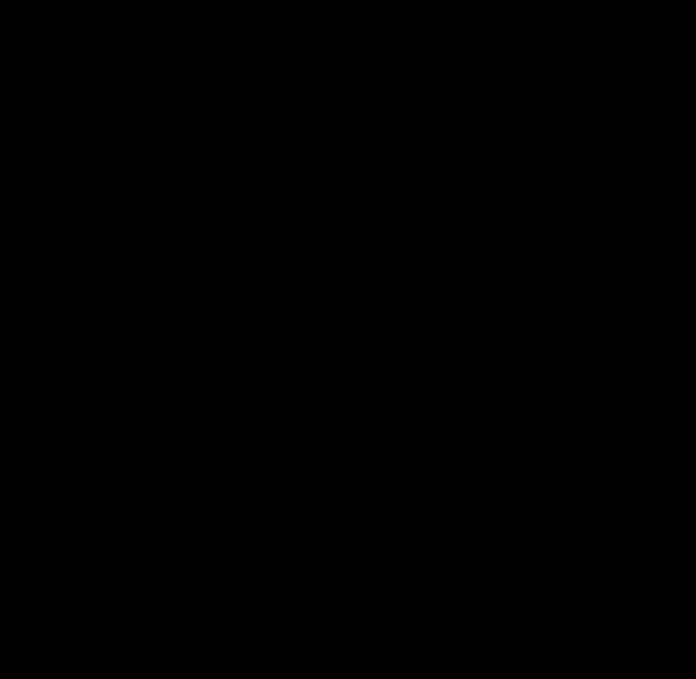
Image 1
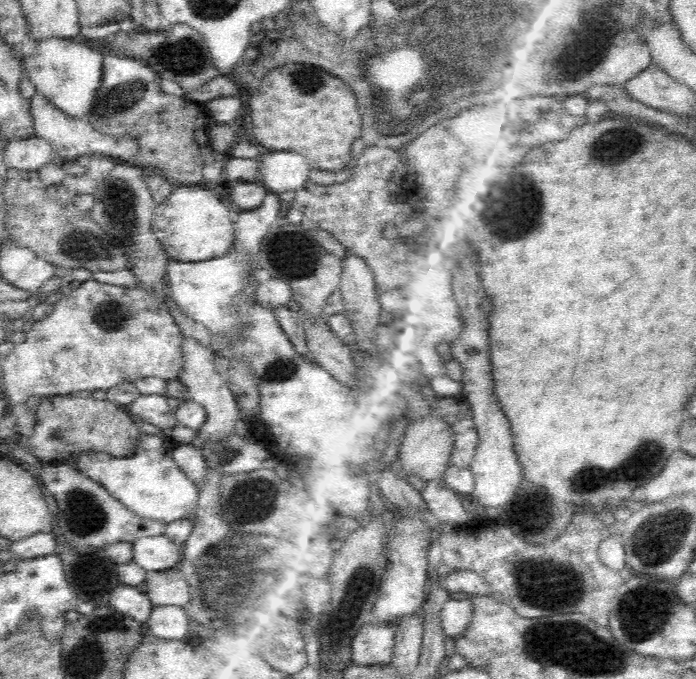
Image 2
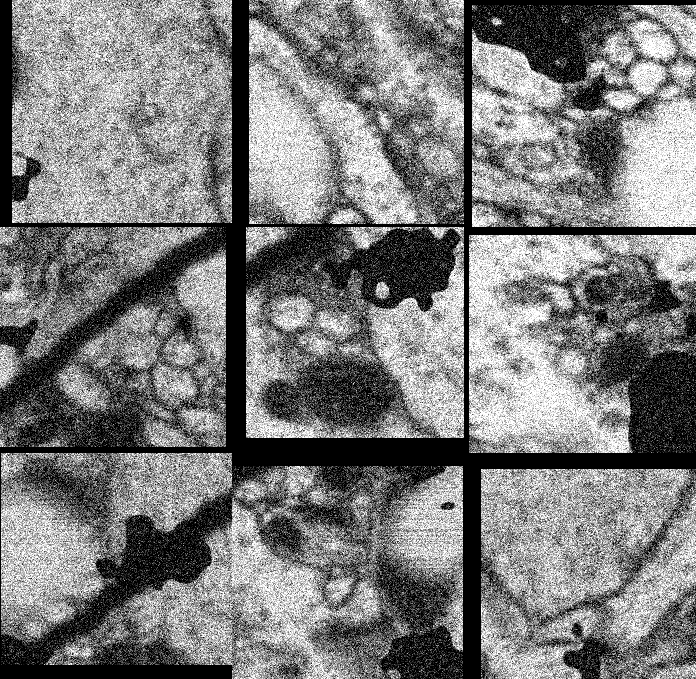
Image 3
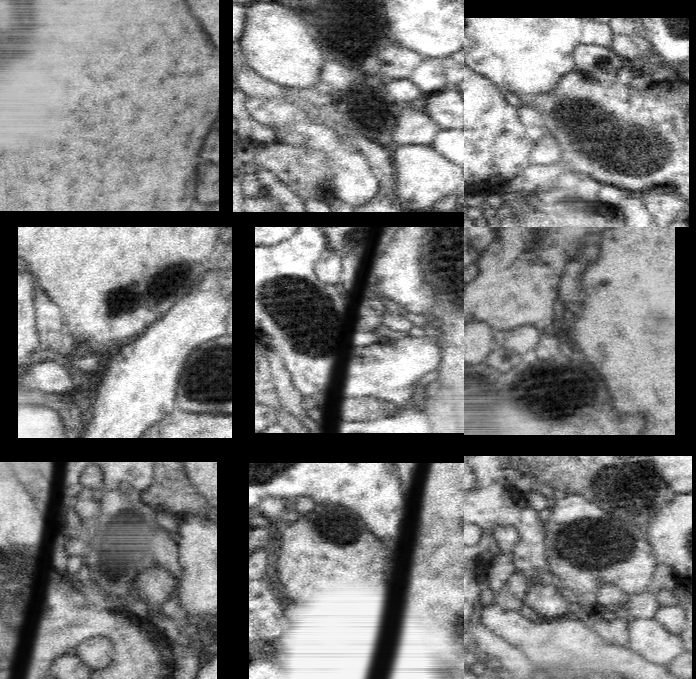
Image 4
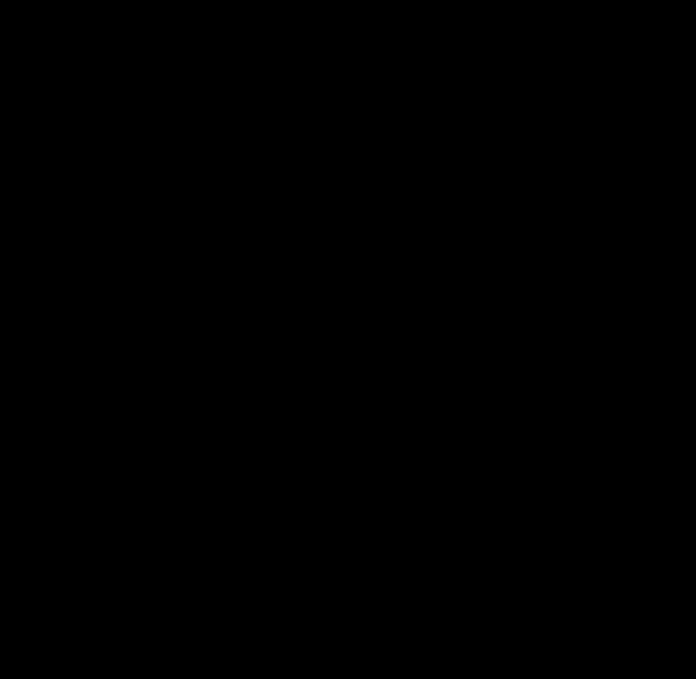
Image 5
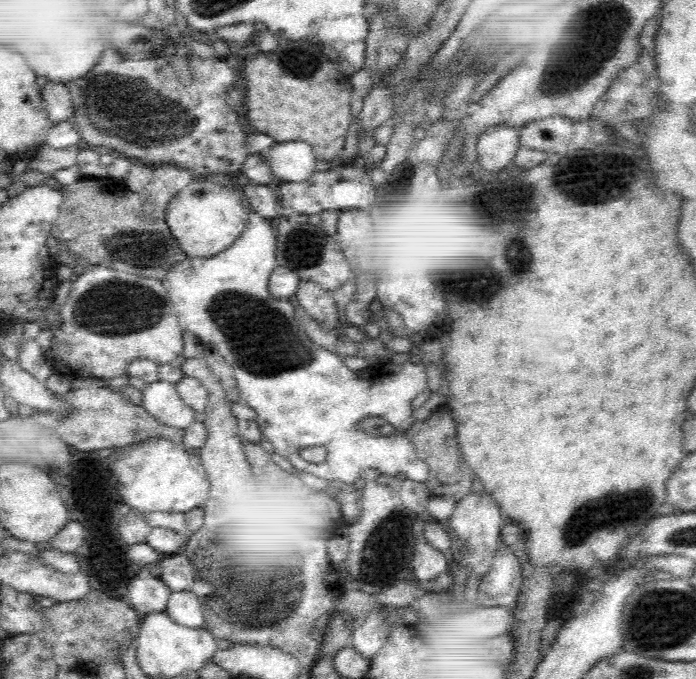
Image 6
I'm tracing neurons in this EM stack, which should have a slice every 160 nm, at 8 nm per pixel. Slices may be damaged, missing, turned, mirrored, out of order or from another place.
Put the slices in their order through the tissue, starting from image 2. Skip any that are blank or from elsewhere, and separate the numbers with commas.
2, 6, 4, 3

